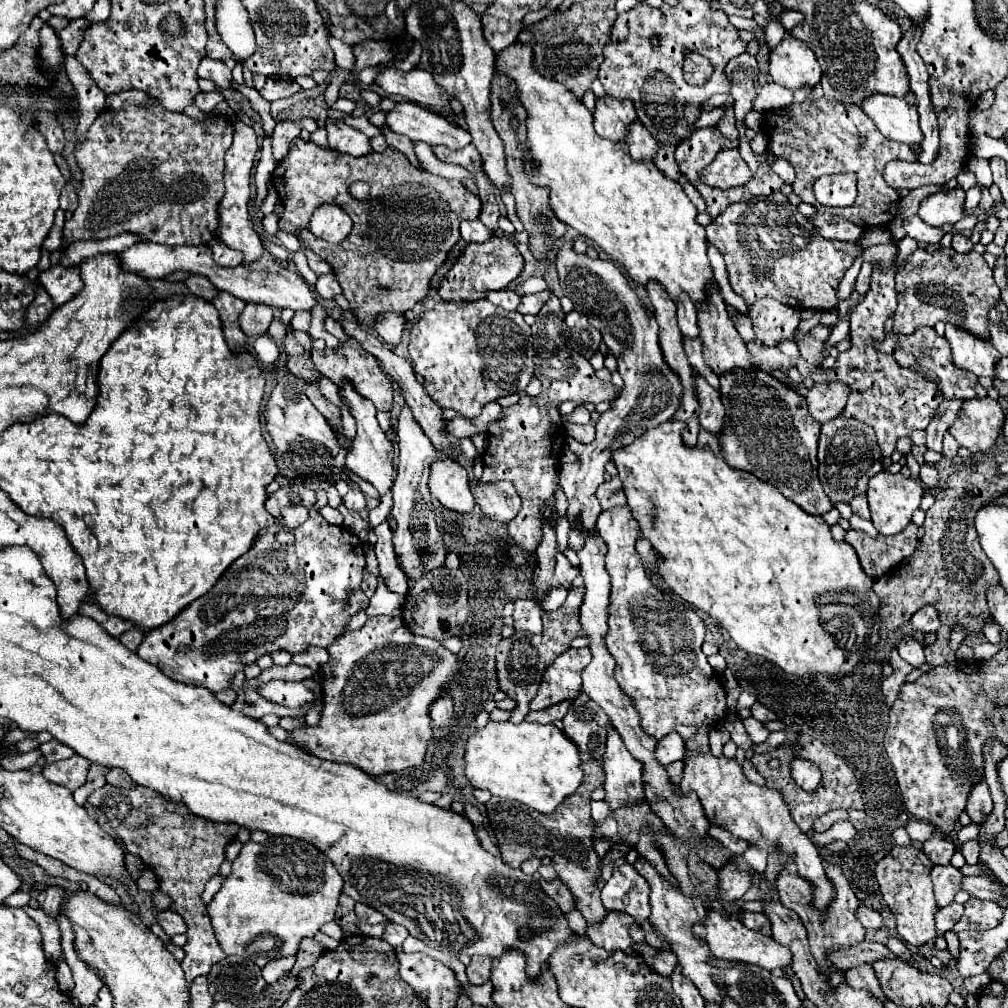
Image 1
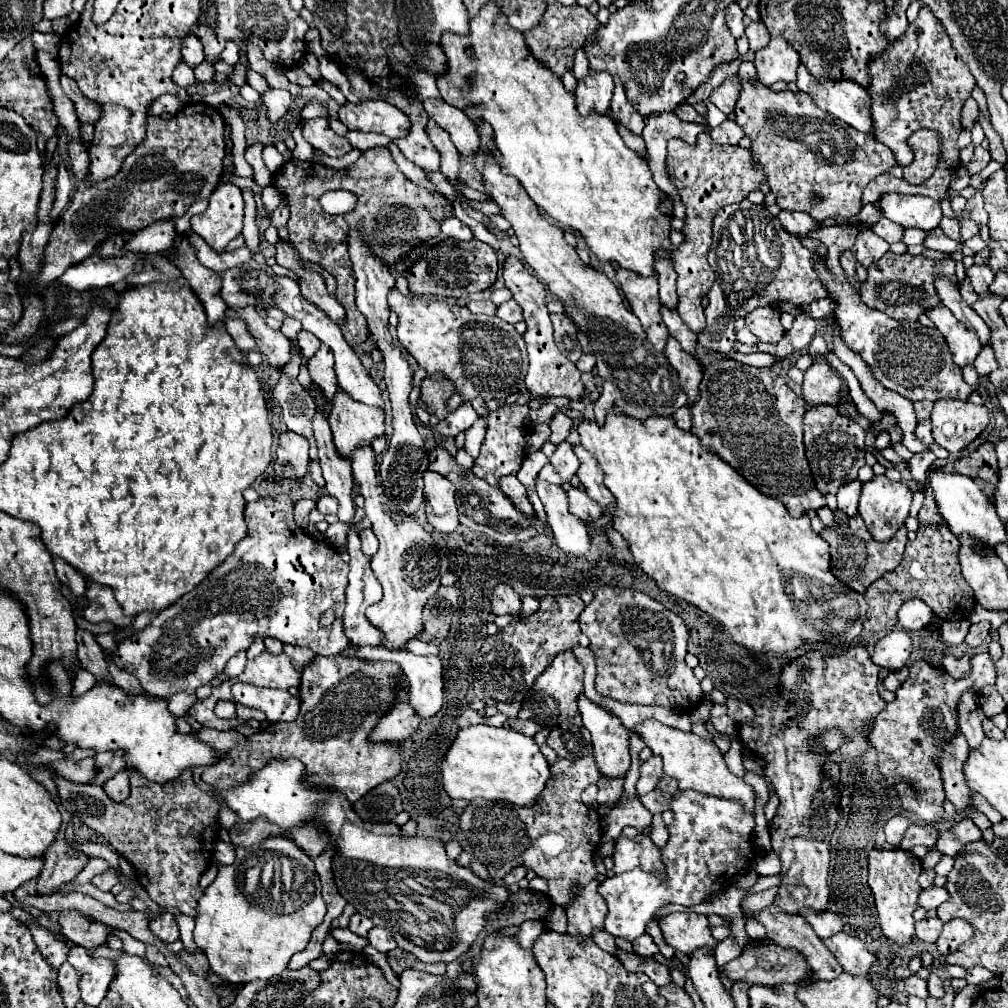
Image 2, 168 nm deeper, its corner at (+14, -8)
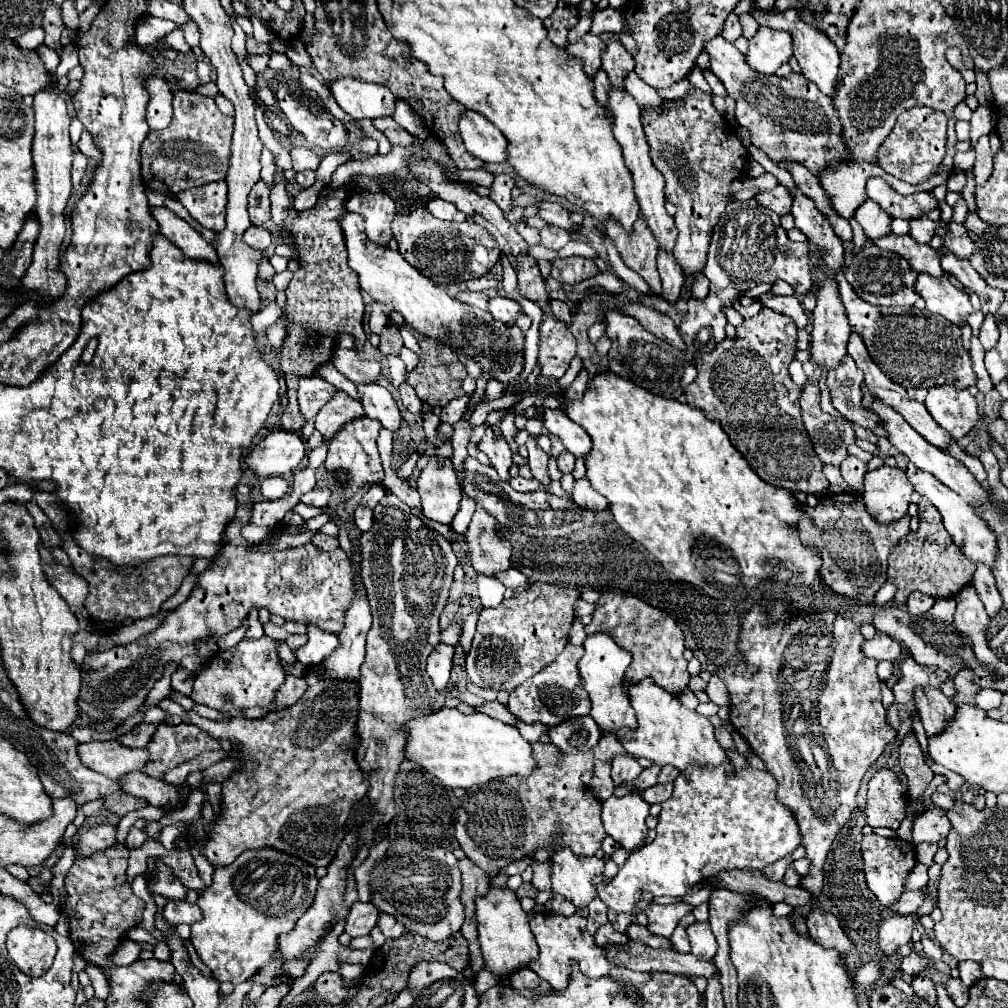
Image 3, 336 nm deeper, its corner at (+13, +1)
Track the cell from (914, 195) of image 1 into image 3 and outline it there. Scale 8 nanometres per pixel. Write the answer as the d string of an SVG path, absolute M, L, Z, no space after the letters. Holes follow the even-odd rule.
M981 137L981 139L977 141L975 153L977 153L975 179L977 179L977 185L983 185L983 181L989 179L991 169L993 169L993 151L991 151L991 147L989 147L989 137Z

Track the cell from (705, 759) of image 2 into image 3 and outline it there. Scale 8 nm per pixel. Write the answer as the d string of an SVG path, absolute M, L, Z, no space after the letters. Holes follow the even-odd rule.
M637 681L629 685L629 699L637 715L637 729L619 729L617 737L625 751L633 757L645 757L657 765L675 765L685 769L687 765L725 765L731 773L731 763L713 735L713 725L707 717L681 705L677 695L661 689L655 681Z

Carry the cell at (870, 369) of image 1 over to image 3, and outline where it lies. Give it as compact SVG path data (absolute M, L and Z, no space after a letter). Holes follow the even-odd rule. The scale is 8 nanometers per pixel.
M793 361L793 363L789 365L789 373L791 373L791 379L793 379L799 387L803 387L803 385L807 383L807 377L805 377L805 373L803 373L801 361Z

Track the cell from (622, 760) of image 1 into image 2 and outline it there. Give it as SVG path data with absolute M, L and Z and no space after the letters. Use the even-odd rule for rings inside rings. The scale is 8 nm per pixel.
M584 694L578 698L578 710L582 714L584 726L592 734L594 760L598 770L606 778L624 778L630 768L628 754L628 730L622 722L608 710L600 708Z

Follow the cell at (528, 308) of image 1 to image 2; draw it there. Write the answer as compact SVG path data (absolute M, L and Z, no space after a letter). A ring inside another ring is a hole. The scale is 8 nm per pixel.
M508 300L508 302L504 302L504 304L498 306L496 316L498 316L500 320L508 322L508 324L516 324L516 322L522 320L522 310L520 310L520 306L518 306L516 300Z

